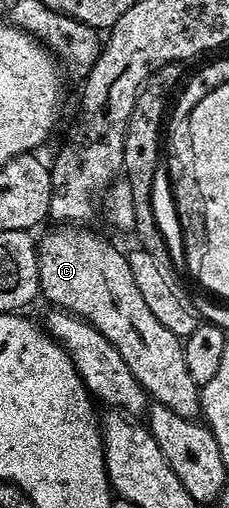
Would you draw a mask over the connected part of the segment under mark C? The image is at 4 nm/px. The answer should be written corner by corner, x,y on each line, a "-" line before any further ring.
63,223
51,228
55,229
37,241
40,294
44,298
47,296
52,306
76,313
97,327
97,331
121,351
121,359
129,363
129,371
133,371
137,383
141,383
152,402
169,407
169,411
177,411
177,415
198,418
201,389
189,375
183,341
173,335
169,327
163,326
153,316
153,311
149,311
145,299
141,299
133,271
129,271
127,253
110,245
91,227

